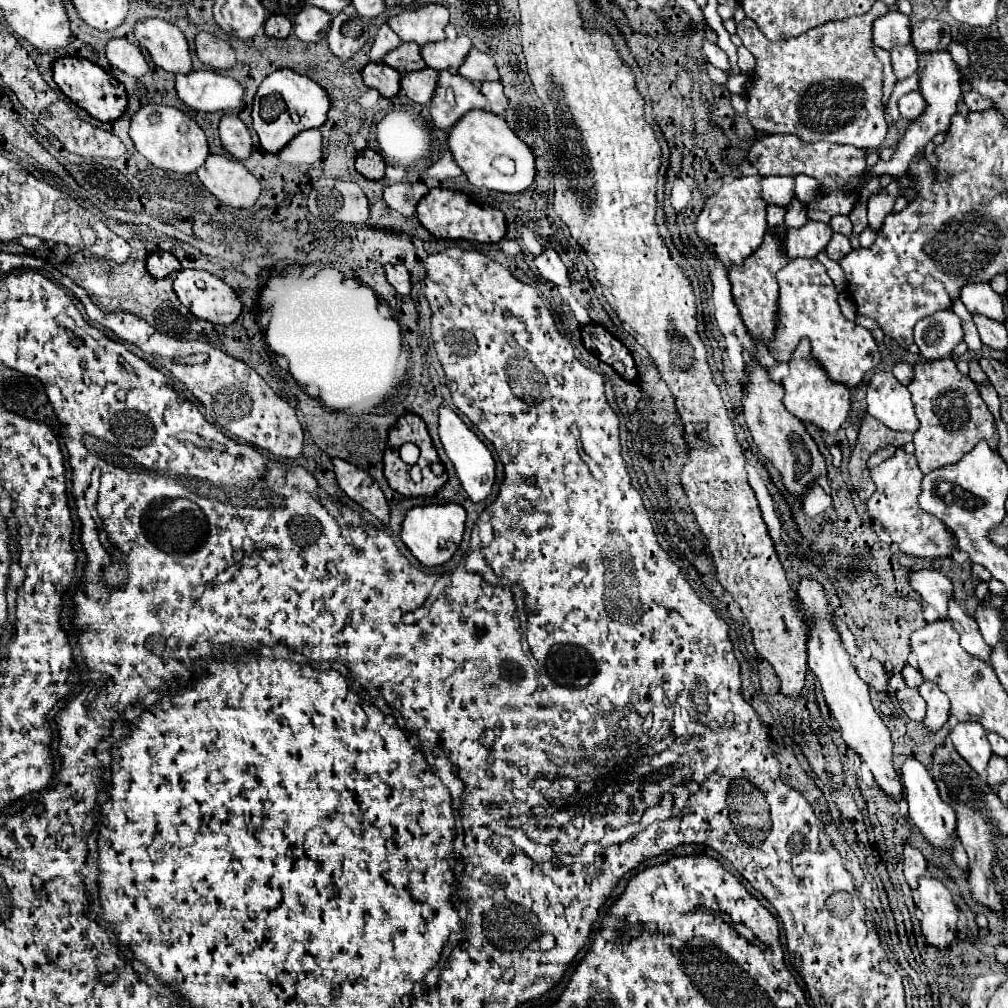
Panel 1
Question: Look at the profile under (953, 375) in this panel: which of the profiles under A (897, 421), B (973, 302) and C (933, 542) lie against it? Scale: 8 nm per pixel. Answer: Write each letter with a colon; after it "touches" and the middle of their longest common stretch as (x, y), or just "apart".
A: touches (913, 410)
B: apart
C: touches (918, 464)

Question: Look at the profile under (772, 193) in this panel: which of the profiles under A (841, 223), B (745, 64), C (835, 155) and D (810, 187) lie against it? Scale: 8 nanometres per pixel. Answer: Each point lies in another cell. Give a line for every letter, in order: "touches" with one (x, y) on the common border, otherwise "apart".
A: apart
B: apart
C: touches (778, 175)
D: touches (793, 187)

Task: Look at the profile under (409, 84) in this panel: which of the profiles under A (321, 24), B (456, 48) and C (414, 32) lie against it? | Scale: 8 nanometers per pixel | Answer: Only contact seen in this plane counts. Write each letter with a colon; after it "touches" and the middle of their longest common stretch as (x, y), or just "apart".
A: apart
B: touches (432, 68)
C: apart

